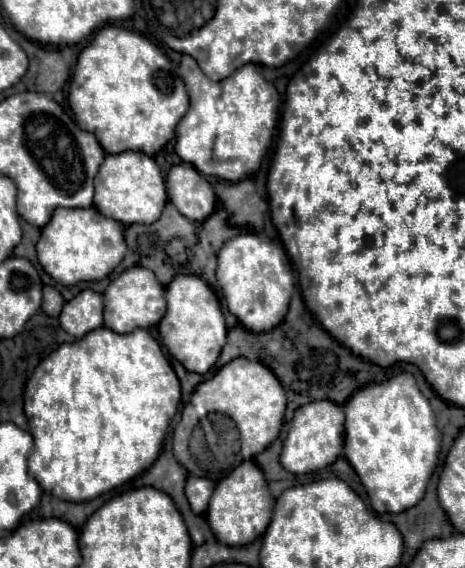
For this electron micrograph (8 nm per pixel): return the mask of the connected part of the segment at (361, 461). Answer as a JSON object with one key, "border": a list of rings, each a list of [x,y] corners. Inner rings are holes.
{"border":[[[401,373],[389,381],[367,385],[351,395],[345,403],[345,449],[343,455],[359,475],[367,489],[371,507],[377,513],[401,513],[421,501],[425,495],[431,471],[441,449],[441,433],[435,425],[435,415],[429,401],[419,391],[411,373]]]}

